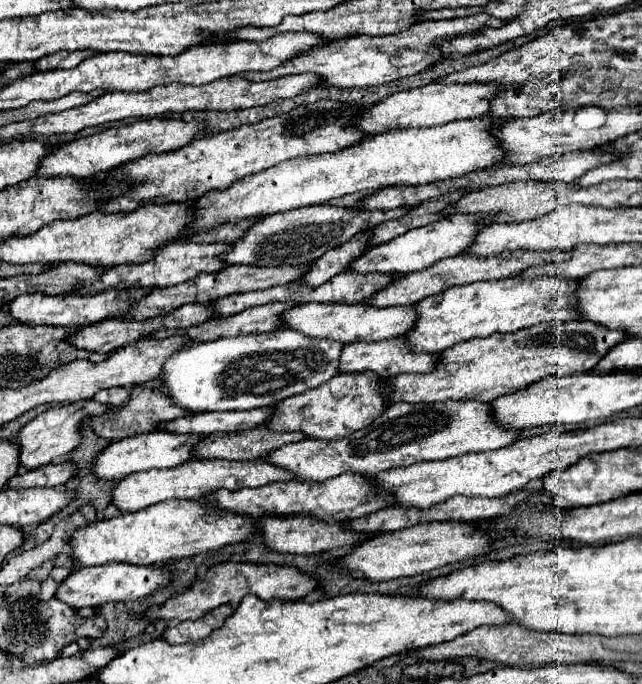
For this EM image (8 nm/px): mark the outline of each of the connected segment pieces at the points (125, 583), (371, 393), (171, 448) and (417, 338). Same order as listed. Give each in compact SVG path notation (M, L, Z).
M108 563L100 567L80 567L78 571L70 573L56 591L56 597L70 605L72 609L80 607L100 607L108 601L130 601L146 597L160 587L168 585L170 575L164 571L164 567L146 567L146 565L128 565L128 563Z
M368 371L340 373L338 377L326 381L326 385L318 385L318 389L308 389L306 393L288 397L286 401L278 401L278 405L274 405L270 419L264 425L274 431L298 431L306 439L344 439L346 435L368 427L388 407L378 383L380 379Z
M150 431L134 437L126 437L122 441L112 441L106 449L102 449L94 463L92 473L100 479L122 479L130 473L148 471L148 469L164 469L164 467L176 467L186 463L192 457L192 447L200 441L200 435L174 435L166 431Z
M508 277L500 281L450 287L438 295L424 297L414 305L418 319L414 327L406 335L402 335L402 339L406 341L410 351L440 353L456 343L474 337L486 337L496 331L518 331L542 321L570 321L576 319L572 301L568 299L574 287L576 281L564 277L540 277L534 281Z

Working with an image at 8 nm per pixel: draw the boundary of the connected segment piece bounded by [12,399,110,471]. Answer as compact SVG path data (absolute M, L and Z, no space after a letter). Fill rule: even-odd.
M88 399L88 401L80 401L76 405L54 407L54 409L48 409L44 413L40 413L38 417L28 421L18 431L16 439L12 439L12 443L18 443L18 447L20 447L20 467L30 471L30 469L36 469L36 467L42 467L42 465L48 465L48 463L64 461L68 457L68 453L80 443L78 427L80 427L82 419L86 419L90 415L96 415L96 413L102 415L108 409L110 409L108 405L100 405L92 399Z

